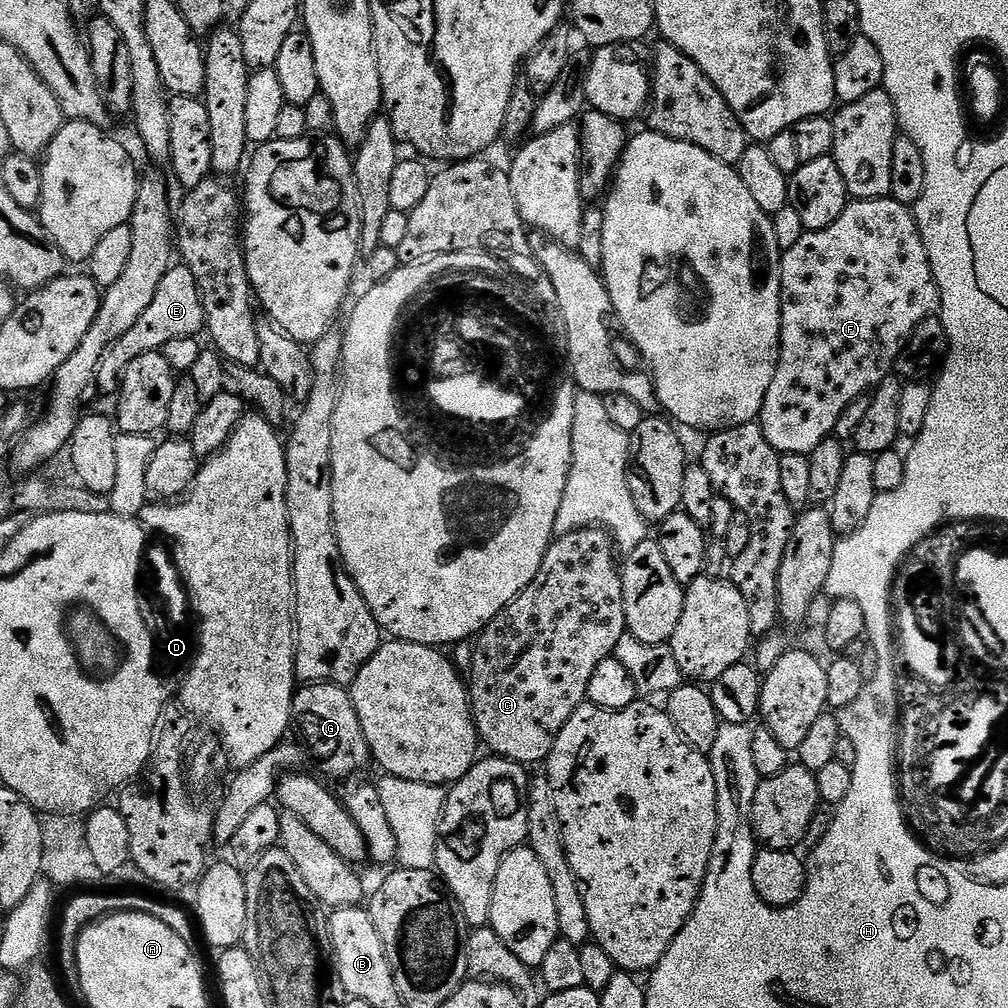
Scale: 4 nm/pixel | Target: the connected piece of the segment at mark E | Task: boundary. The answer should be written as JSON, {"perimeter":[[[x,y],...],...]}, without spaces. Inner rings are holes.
{"perimeter":[[[183,262],[177,263],[168,269],[166,278],[162,278],[162,286],[158,286],[158,294],[154,294],[154,302],[150,302],[142,318],[138,318],[138,323],[126,330],[126,334],[122,334],[122,338],[118,338],[118,342],[114,342],[102,358],[100,370],[96,373],[99,391],[115,393],[118,381],[130,362],[134,362],[134,358],[147,352],[159,352],[166,346],[166,342],[174,342],[174,338],[199,337],[204,331],[204,307],[194,282],[194,274],[190,274]]]}

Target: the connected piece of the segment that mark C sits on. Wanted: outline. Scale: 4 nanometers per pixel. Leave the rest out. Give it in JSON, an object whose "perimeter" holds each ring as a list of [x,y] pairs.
{"perimeter":[[[594,527],[580,528],[577,532],[557,535],[546,550],[546,558],[542,558],[542,566],[538,570],[538,574],[534,574],[534,582],[530,582],[530,586],[526,586],[526,590],[522,590],[522,594],[518,594],[518,598],[514,598],[514,602],[507,604],[480,631],[480,635],[475,637],[474,643],[471,645],[472,667],[466,672],[466,687],[472,706],[472,721],[476,723],[477,737],[482,741],[483,747],[485,744],[489,748],[487,750],[489,753],[525,766],[533,766],[532,764],[538,763],[539,760],[540,763],[547,761],[548,753],[551,752],[562,726],[566,726],[570,714],[574,714],[574,710],[578,710],[578,706],[587,701],[590,678],[593,676],[598,662],[609,659],[615,653],[620,639],[627,633],[621,571],[621,565],[618,563],[618,552],[614,547],[611,532]]]}

